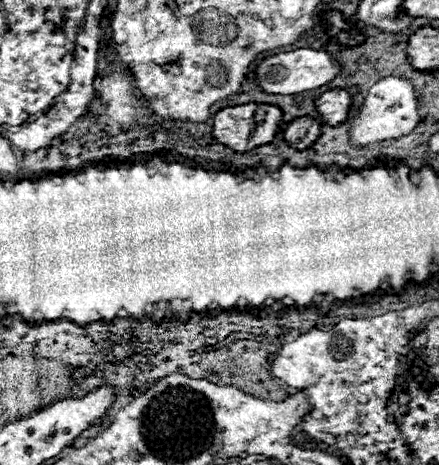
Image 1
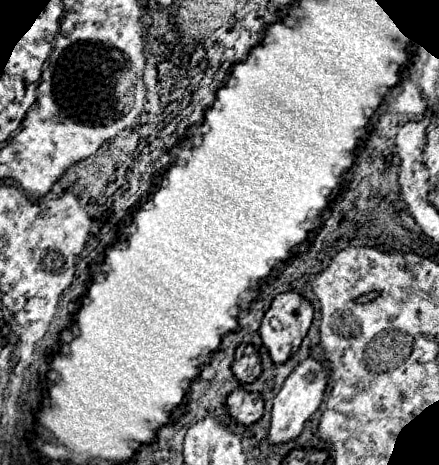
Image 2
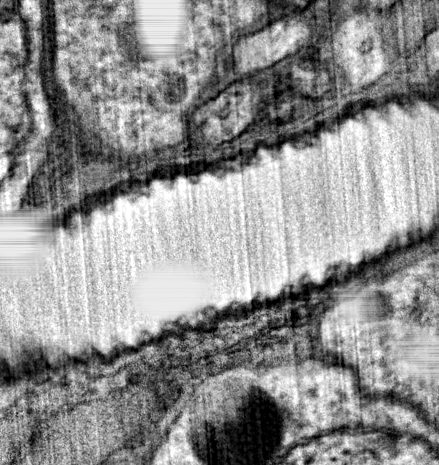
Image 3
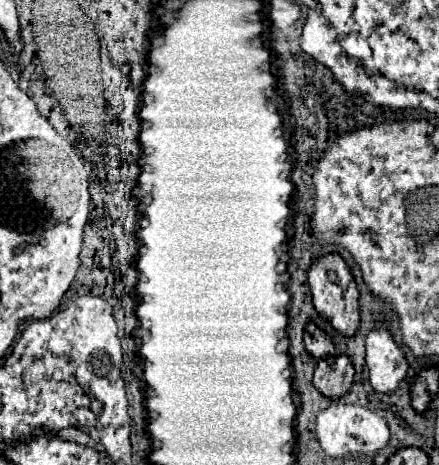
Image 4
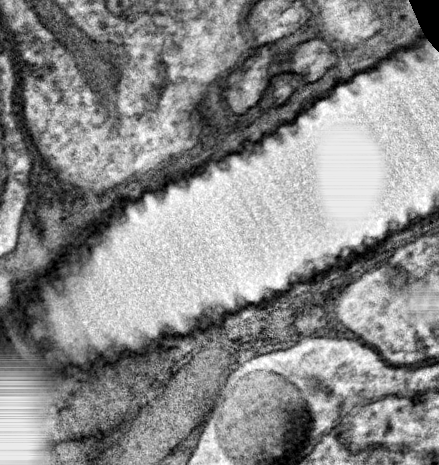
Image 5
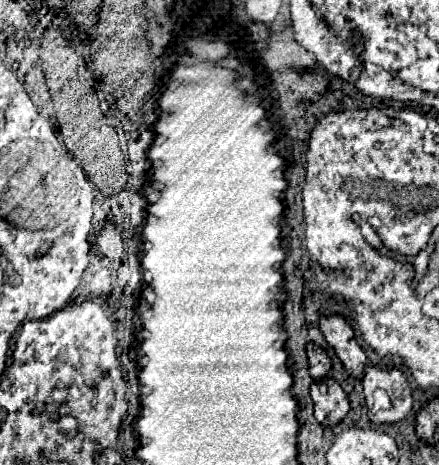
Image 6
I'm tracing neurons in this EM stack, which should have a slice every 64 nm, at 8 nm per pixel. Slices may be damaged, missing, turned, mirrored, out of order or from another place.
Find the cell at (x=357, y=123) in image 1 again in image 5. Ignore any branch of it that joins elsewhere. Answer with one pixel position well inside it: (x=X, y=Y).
(x=345, y=14)

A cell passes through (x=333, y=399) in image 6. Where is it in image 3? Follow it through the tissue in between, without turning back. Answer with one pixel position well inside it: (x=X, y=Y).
(x=310, y=78)

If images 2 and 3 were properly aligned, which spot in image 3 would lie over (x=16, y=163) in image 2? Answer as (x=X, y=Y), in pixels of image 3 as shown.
(x=344, y=408)

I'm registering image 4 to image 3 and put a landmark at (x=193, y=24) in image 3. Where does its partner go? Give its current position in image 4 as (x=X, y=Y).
(x=426, y=273)

